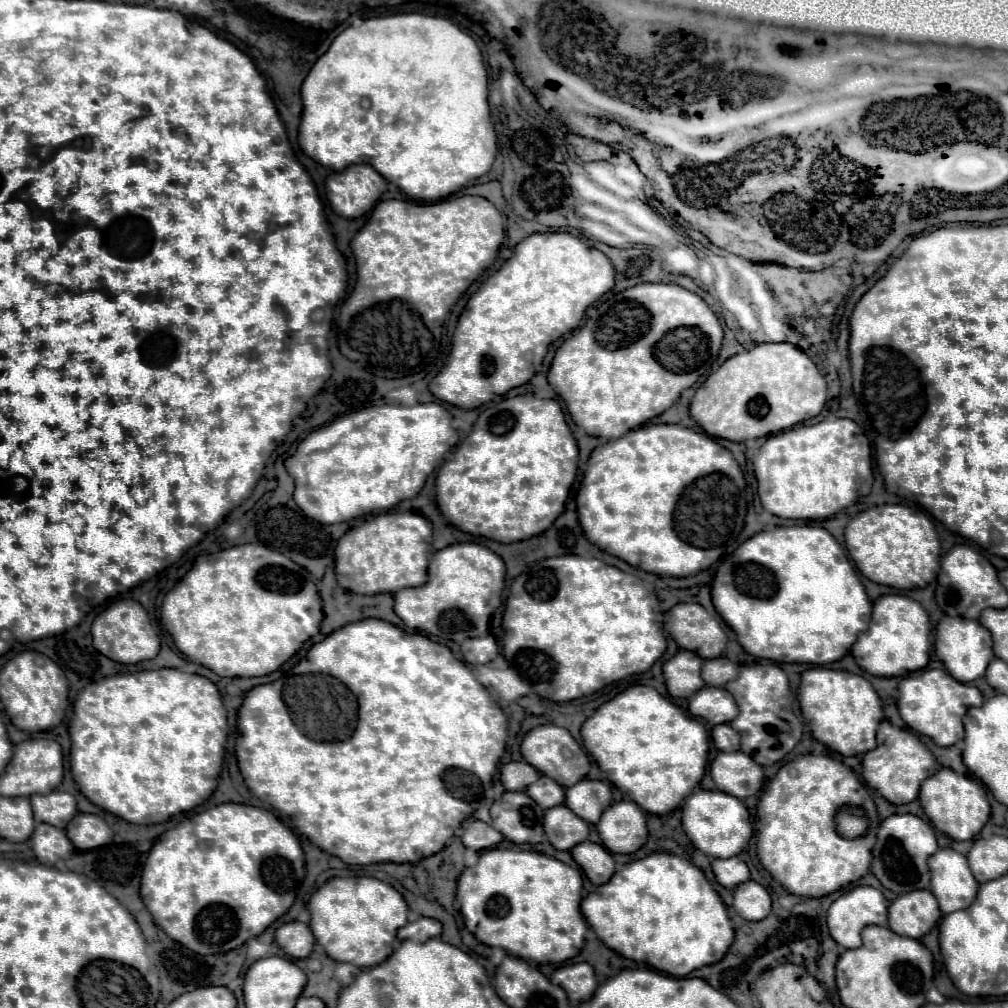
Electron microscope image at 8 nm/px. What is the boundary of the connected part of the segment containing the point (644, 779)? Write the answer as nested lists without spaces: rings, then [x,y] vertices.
[[[633,685],[613,697],[611,701],[603,703],[581,727],[583,745],[587,751],[591,751],[593,759],[601,767],[601,771],[607,773],[607,779],[623,793],[627,793],[639,807],[643,807],[647,813],[665,815],[675,811],[681,801],[701,783],[705,775],[707,765],[707,749],[709,739],[705,727],[683,715],[679,707],[675,707],[669,699],[665,699],[661,693],[657,693],[653,687],[645,685]]]

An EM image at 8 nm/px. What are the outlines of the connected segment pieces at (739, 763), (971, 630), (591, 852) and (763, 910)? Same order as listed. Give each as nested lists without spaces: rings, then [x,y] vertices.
[[[741,751],[719,753],[715,757],[715,761],[711,763],[711,777],[713,777],[719,791],[727,791],[729,795],[735,795],[739,799],[759,793],[759,789],[763,785],[763,769],[749,755],[743,755]]]
[[[945,615],[937,623],[935,651],[937,651],[937,657],[945,663],[947,671],[961,683],[969,683],[969,681],[975,681],[977,677],[983,677],[989,661],[995,657],[991,633],[987,631],[987,627],[983,627],[979,621],[971,621],[963,617],[949,617],[949,615]]]
[[[583,841],[571,849],[571,855],[595,885],[607,883],[607,879],[611,879],[611,875],[615,873],[615,861],[611,853],[599,843]]]
[[[749,879],[747,883],[735,887],[733,907],[747,921],[761,921],[771,911],[771,897],[759,883]]]

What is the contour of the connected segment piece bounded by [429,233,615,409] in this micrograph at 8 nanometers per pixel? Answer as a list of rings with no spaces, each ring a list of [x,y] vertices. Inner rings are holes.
[[[569,233],[529,235],[515,247],[513,257],[495,275],[491,275],[475,295],[471,295],[467,309],[461,313],[453,333],[449,361],[429,383],[429,391],[445,403],[457,405],[461,409],[475,409],[493,401],[495,395],[505,395],[507,391],[527,383],[545,359],[549,345],[573,331],[583,319],[585,309],[613,285],[615,269],[607,255],[603,255],[599,249],[589,247],[585,241]]]

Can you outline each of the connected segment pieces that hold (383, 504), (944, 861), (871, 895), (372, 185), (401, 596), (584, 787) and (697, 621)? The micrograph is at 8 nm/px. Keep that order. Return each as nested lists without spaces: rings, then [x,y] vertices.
[[[439,403],[405,405],[381,405],[352,411],[333,423],[309,433],[297,447],[297,453],[285,461],[287,471],[295,479],[295,503],[299,509],[319,523],[341,523],[363,513],[381,511],[397,505],[403,499],[411,499],[419,493],[425,479],[445,459],[459,435],[451,427],[451,413]]]
[[[945,847],[929,859],[931,893],[937,891],[941,911],[953,913],[971,907],[977,897],[979,883],[975,881],[967,857]]]
[[[855,887],[849,893],[833,901],[827,911],[827,925],[831,937],[845,949],[861,947],[861,929],[867,925],[887,925],[887,901],[879,889],[873,887]]]
[[[351,165],[327,177],[325,195],[331,209],[341,217],[361,217],[377,205],[387,181],[371,165]]]
[[[453,543],[435,551],[429,563],[429,579],[423,587],[395,593],[395,613],[411,629],[419,629],[439,639],[463,643],[469,637],[489,633],[489,619],[501,605],[505,587],[505,563],[497,553],[481,543]]]
[[[583,779],[567,789],[565,805],[587,823],[599,823],[603,811],[611,805],[611,787],[603,781]]]
[[[699,603],[675,605],[669,611],[665,629],[681,649],[695,651],[703,659],[719,657],[727,645],[725,631]]]

